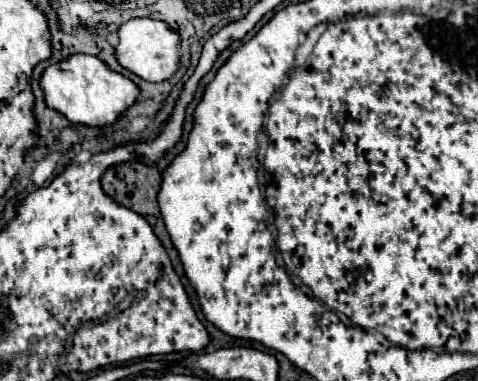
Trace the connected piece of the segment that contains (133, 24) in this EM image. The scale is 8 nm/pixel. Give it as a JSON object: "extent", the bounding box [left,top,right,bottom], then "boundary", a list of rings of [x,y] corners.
{"extent":[115,18,179,82],"boundary":[[[131,18],[119,26],[117,36],[115,58],[129,72],[149,82],[163,82],[175,74],[179,64],[179,34],[169,24],[153,18]]]}

